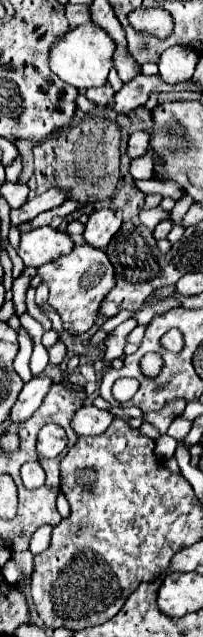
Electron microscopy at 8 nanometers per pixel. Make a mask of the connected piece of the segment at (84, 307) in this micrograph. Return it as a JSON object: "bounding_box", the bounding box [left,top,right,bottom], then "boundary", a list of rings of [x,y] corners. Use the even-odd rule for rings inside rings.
{"bounding_box":[37,244,115,334],"boundary":[[[77,244],[71,254],[37,268],[37,274],[49,286],[49,306],[61,316],[63,328],[71,334],[83,334],[97,322],[99,304],[115,286],[113,266],[107,254],[89,244]]]}

